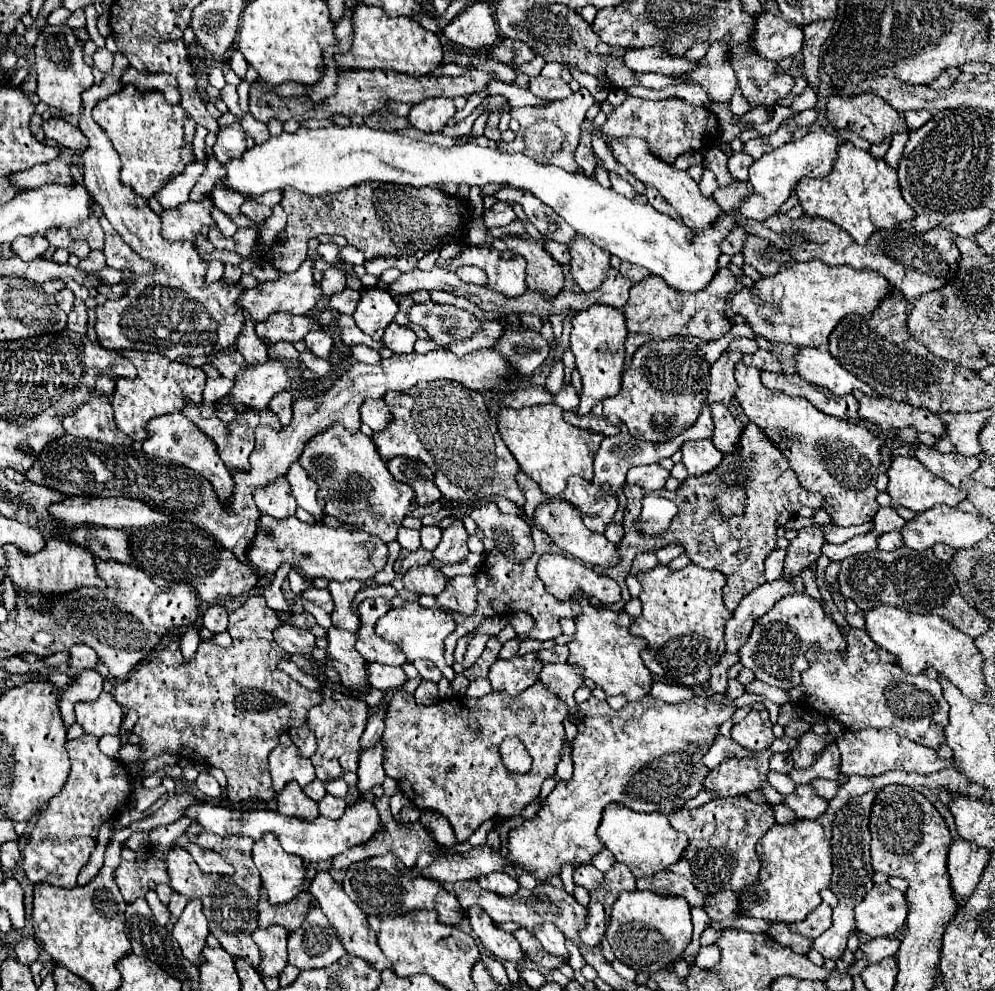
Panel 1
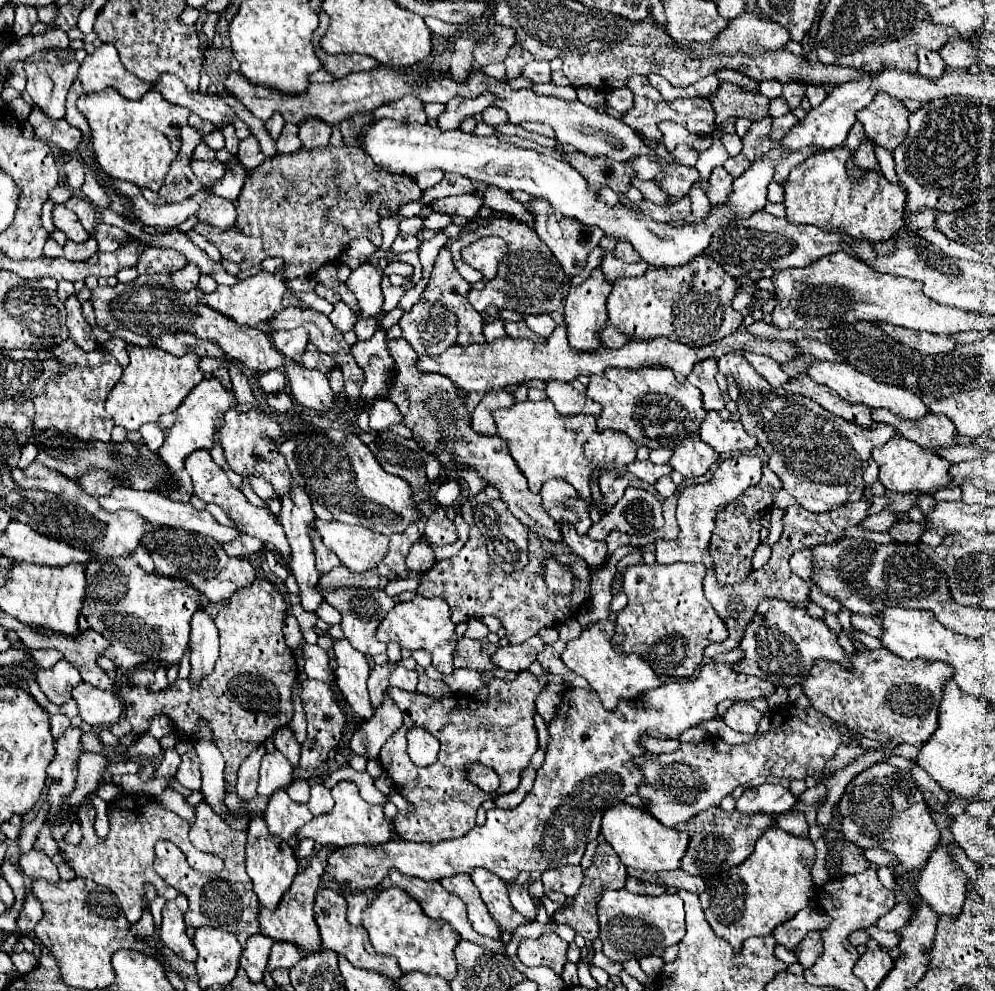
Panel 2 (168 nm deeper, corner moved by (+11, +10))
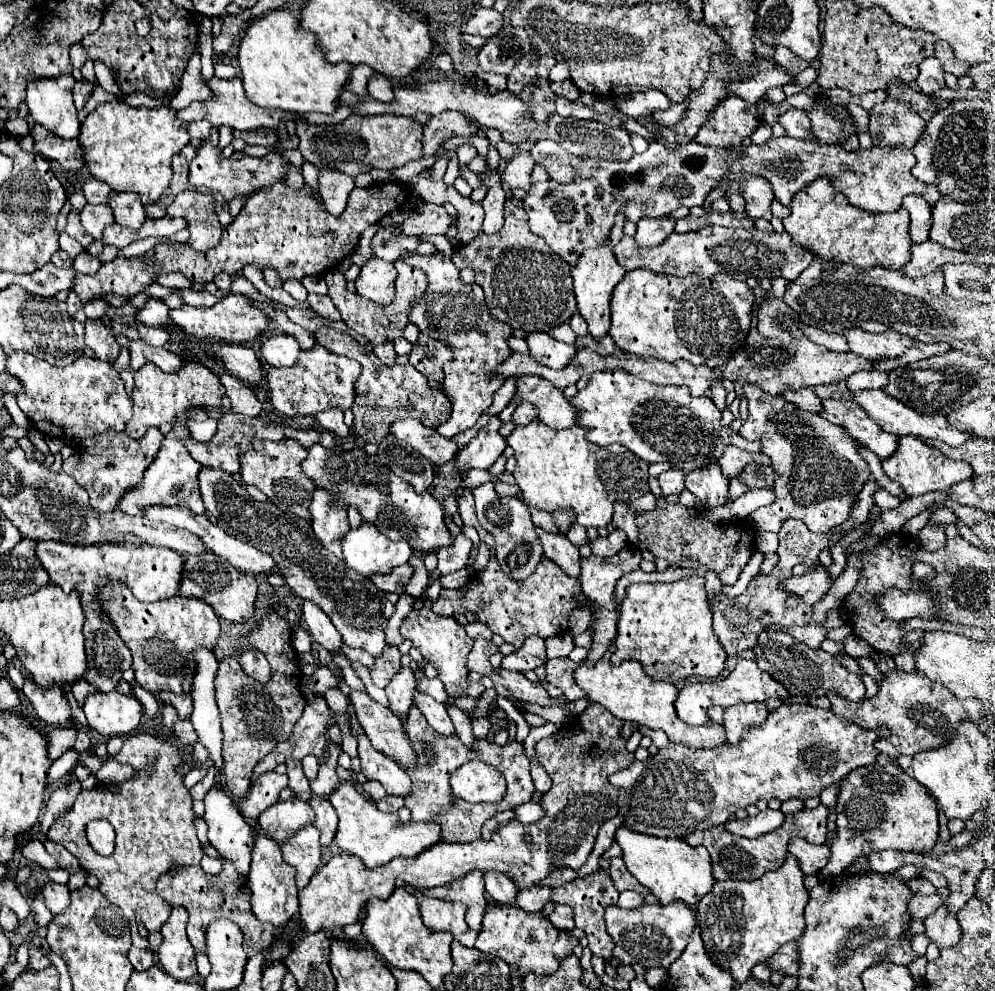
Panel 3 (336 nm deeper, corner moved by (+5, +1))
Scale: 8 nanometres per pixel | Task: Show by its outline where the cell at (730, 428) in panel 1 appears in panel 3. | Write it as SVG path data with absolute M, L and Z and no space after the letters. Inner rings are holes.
M736 446L726 448L726 450L724 450L724 456L720 458L720 468L722 468L722 472L724 472L724 476L726 476L728 480L738 478L748 464L768 466L768 464L770 464L770 458L766 458L766 454L762 454L762 452L750 454L750 452L744 452L744 450L736 448Z

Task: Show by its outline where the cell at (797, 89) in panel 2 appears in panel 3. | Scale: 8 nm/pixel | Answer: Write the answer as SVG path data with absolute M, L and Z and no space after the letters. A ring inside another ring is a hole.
M792 108L786 114L782 114L782 118L778 122L784 126L784 130L788 132L788 136L802 138L802 140L812 140L814 138L812 128L810 128L810 120L808 120L808 116L806 116L804 110Z

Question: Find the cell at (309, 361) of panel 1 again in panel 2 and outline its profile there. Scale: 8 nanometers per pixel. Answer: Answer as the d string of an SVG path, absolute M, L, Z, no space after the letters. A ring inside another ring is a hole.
M333 369L328 374L329 384L334 391L335 395L339 396L344 391L344 379L341 370Z

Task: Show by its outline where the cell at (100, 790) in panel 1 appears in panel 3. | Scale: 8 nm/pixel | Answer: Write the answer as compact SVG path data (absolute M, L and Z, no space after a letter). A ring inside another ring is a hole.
M52 880L46 882L44 886L44 900L46 900L46 906L50 908L52 916L58 916L66 910L66 906L70 906L70 892L68 892L68 886L60 886L60 884L54 884Z

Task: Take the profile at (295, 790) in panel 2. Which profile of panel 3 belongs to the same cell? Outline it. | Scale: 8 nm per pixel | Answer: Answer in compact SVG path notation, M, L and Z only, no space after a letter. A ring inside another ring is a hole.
M298 798L292 800L278 800L276 804L268 806L260 818L258 824L278 844L284 844L290 836L294 836L298 830L314 822L314 810L310 810L308 802L302 802Z

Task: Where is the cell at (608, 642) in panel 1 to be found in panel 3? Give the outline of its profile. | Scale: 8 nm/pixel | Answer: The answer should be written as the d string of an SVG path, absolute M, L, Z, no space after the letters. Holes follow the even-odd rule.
M626 660L620 666L596 664L596 666L588 668L588 666L580 664L578 670L574 672L574 676L576 676L578 686L588 694L588 698L592 702L602 704L606 710L610 710L622 722L636 722L650 730L666 732L666 736L672 744L684 744L690 750L700 750L700 748L716 748L726 742L724 728L720 724L716 724L714 720L708 720L702 726L690 726L690 724L682 722L674 708L678 688L670 682L648 678L648 674L642 670L642 664L636 660Z

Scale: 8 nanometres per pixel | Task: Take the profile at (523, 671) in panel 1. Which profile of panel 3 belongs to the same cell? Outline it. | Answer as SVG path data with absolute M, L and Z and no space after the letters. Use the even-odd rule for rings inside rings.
M530 636L524 640L522 648L502 658L502 668L506 670L534 670L546 662L546 644L540 636Z

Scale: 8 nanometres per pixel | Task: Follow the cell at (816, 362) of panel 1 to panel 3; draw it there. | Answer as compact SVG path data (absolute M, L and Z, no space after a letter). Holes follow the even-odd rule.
M864 390L864 392L854 394L854 398L856 398L856 404L862 406L862 408L870 414L870 418L874 418L874 422L880 424L882 430L886 430L886 432L890 432L890 434L898 434L898 436L914 434L914 436L918 436L918 438L922 438L922 440L924 440L924 438L926 438L926 440L928 440L928 438L932 438L932 440L942 440L942 442L946 442L948 446L960 446L960 444L964 444L966 440L974 438L974 436L970 436L968 432L960 432L960 430L956 430L954 426L950 426L948 420L946 420L946 416L924 416L924 414L918 414L918 412L912 410L910 406L906 406L906 404L902 404L902 402L892 400L890 396L886 396L882 390Z

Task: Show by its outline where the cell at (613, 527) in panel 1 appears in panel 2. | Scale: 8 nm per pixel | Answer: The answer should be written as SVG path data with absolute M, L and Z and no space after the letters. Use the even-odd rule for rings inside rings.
M628 487L624 497L590 527L588 537L594 541L604 541L614 529L628 535L648 535L662 529L662 525L662 503L644 489Z

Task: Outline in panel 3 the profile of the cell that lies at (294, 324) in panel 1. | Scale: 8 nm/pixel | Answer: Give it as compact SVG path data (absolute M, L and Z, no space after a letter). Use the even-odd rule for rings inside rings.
M334 328L316 330L316 342L326 346L334 354L344 354L362 364L362 374L356 380L356 400L352 412L354 412L354 430L366 442L376 442L376 444L382 442L390 432L390 422L402 418L418 418L428 428L438 428L442 422L448 420L446 414L452 412L450 400L446 398L446 394L432 390L428 386L428 380L412 364L386 366L372 354L370 348L358 344L350 334L338 332Z

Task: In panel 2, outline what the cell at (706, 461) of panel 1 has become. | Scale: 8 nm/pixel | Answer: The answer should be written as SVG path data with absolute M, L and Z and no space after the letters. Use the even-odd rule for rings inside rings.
M688 435L680 445L676 445L670 459L672 469L680 471L686 479L696 479L704 475L718 459L718 453L704 443L698 435Z

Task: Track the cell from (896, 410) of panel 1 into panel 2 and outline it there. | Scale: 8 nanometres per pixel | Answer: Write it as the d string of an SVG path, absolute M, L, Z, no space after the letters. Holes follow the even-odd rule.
M872 409L872 419L882 421L892 425L900 435L906 439L918 443L920 447L944 447L944 445L954 445L956 437L956 427L946 415L936 415L936 413L926 413L924 417L916 421L908 421L902 417L896 417L888 409Z

